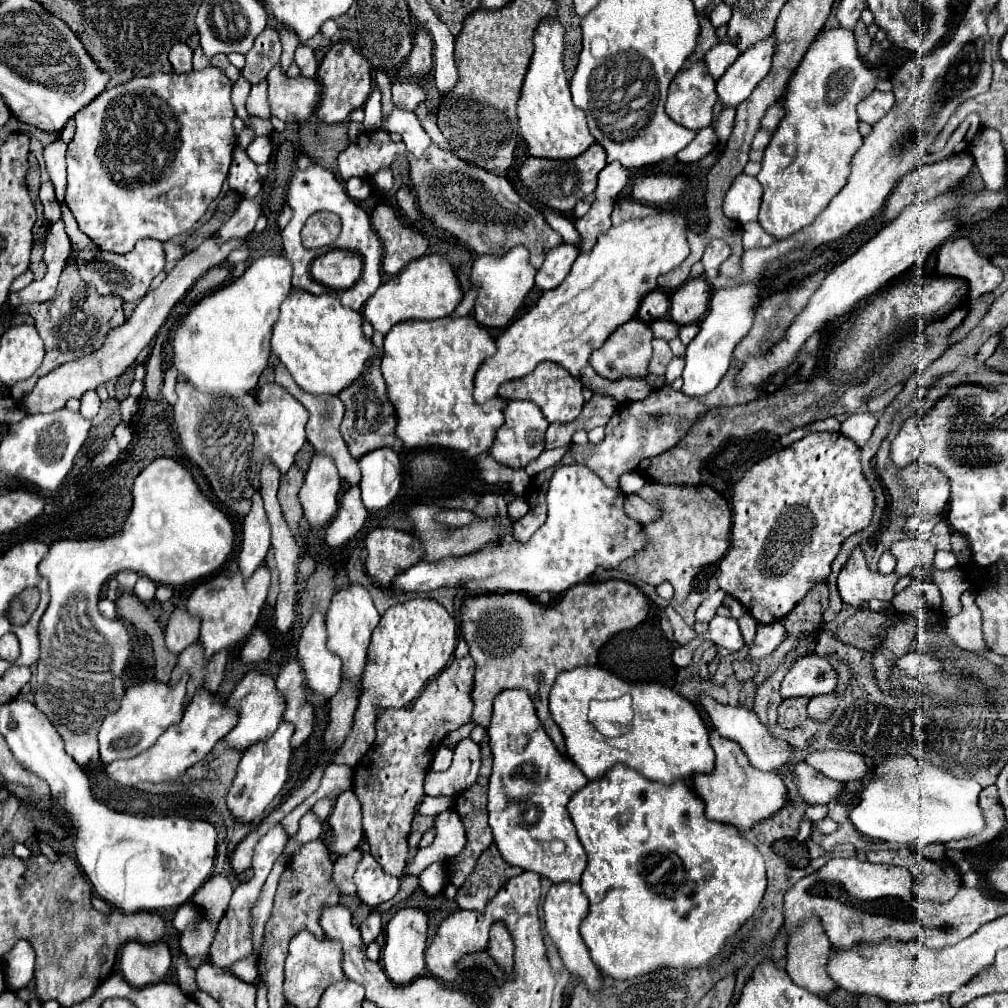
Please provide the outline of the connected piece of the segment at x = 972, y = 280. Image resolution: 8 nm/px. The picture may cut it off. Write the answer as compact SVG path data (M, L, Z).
M952 238L942 244L942 248L938 250L936 270L938 274L968 280L968 302L996 290L1004 280L1004 272L988 258L980 256L966 238Z

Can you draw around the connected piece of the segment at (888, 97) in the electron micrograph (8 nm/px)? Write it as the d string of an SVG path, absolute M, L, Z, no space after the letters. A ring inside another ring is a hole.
M874 90L868 98L864 98L860 104L858 104L858 116L862 122L868 122L868 124L876 124L880 118L884 118L890 108L894 106L894 94L892 92L880 92L880 90Z

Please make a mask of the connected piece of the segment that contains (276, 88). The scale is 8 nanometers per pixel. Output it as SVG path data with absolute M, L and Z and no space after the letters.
M278 64L274 70L270 70L267 82L272 116L284 122L300 122L312 116L312 106L318 104L316 100L320 92L320 84L316 80L304 76L290 78Z

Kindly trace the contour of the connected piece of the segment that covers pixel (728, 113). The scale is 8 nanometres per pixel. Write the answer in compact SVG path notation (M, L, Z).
M725 107L719 117L712 123L719 141L726 142L730 137L734 127L735 113L736 109Z

